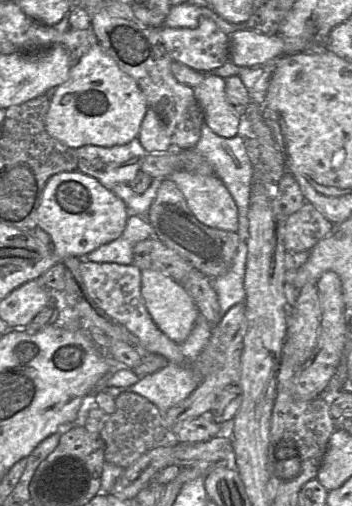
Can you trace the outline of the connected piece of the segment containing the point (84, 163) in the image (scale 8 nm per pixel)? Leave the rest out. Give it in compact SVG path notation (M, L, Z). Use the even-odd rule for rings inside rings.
M137 137L127 144L112 147L85 145L77 148L76 154L78 160L77 171L97 179L103 186L123 200L131 214L147 216L156 198L158 188L164 179L153 178L148 189L142 194L137 194L132 190L132 181L141 170L143 159L149 155Z

